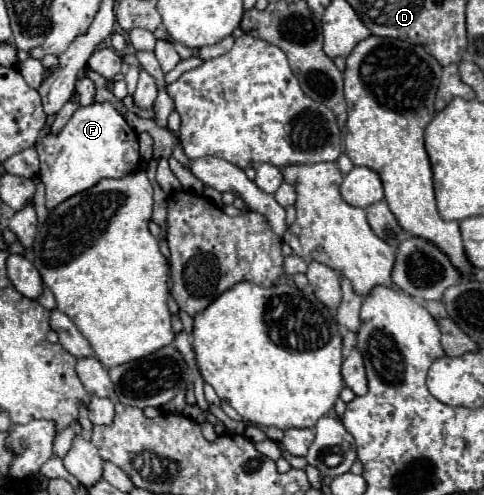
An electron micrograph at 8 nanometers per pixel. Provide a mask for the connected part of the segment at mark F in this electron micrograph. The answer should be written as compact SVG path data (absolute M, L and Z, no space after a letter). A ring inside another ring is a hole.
M108 102L80 106L58 134L46 134L36 142L40 180L46 186L46 208L56 208L70 196L84 192L102 178L124 178L140 164L138 136L122 114Z

